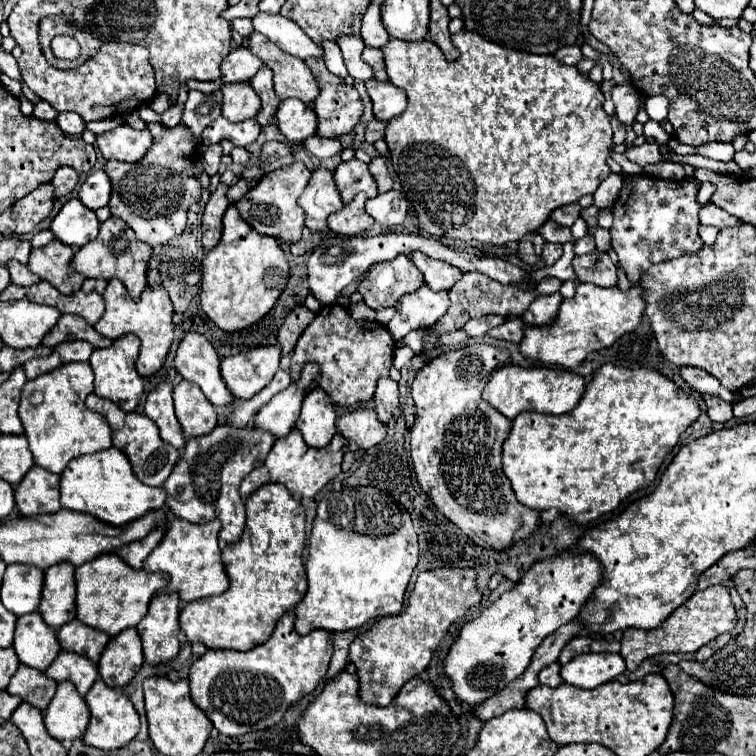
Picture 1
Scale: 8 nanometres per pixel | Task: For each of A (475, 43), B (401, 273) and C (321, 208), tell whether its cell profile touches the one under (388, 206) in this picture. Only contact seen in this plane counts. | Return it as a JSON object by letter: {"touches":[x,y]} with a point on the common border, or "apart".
{"A":{"touches":[407,200]},"B":"apart","C":"apart"}

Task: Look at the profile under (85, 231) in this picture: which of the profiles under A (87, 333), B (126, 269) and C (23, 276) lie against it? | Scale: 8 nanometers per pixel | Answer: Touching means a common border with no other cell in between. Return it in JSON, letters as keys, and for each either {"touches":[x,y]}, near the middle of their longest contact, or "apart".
{"A":"apart","B":{"touches":[93,239]},"C":"apart"}

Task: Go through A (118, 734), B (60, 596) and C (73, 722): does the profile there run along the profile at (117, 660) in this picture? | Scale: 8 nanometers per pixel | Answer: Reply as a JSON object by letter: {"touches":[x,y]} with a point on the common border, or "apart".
{"A":{"touches":[107,684]},"B":"apart","C":"apart"}

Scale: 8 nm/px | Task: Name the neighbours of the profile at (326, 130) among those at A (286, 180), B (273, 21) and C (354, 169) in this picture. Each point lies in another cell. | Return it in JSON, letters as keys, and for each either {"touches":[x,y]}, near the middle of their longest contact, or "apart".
{"A":"apart","B":{"touches":[314,56]},"C":"apart"}

